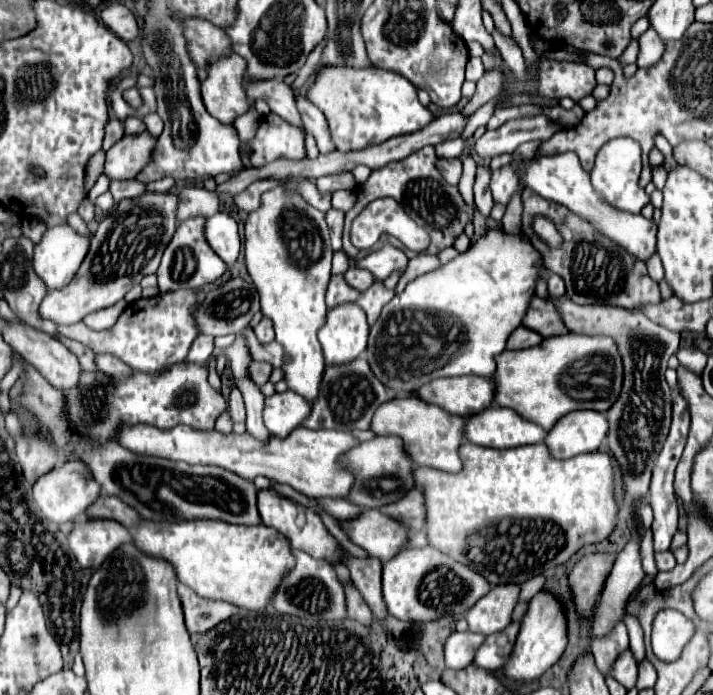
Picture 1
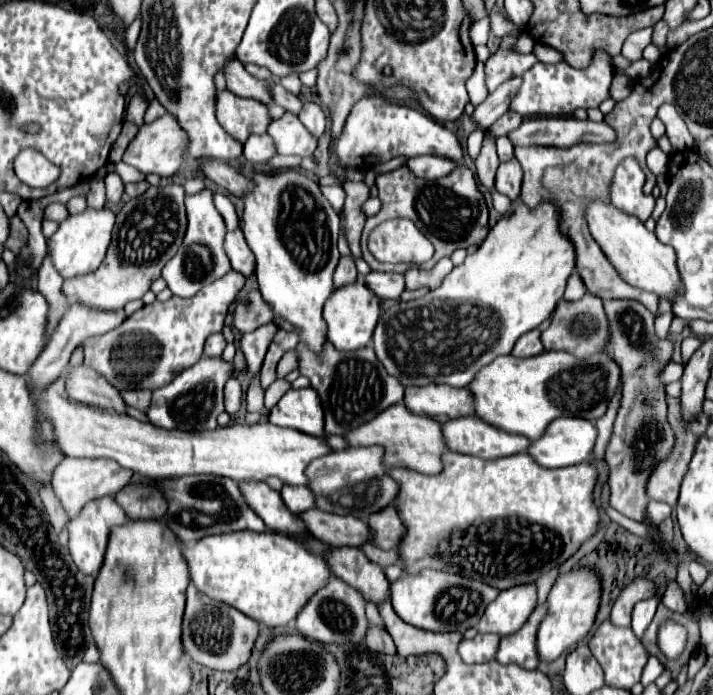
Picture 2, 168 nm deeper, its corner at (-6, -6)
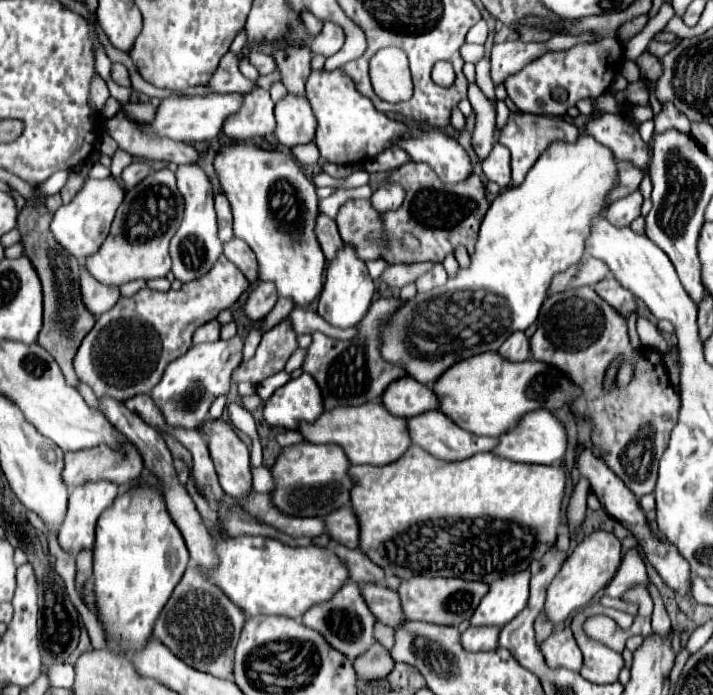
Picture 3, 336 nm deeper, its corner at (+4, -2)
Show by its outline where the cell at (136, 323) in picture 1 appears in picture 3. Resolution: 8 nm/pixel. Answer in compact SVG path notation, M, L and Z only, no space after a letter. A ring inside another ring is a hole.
M220 255L212 271L202 279L184 283L178 291L140 289L132 297L120 297L84 337L74 359L78 379L90 385L98 399L110 395L112 399L126 401L134 395L148 395L162 379L166 365L190 349L192 333L222 309L232 307L248 287L250 281L242 271Z

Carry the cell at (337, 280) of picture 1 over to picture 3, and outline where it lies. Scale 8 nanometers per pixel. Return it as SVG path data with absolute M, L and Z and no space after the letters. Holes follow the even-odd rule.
M324 213L318 215L318 225L314 227L314 231L318 231L318 243L322 247L322 253L326 255L326 261L332 261L338 253L338 249L342 247L342 239L338 235L338 227L336 221L326 217Z

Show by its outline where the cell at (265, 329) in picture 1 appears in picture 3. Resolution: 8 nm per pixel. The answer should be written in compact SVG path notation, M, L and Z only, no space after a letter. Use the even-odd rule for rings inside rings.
M286 317L286 321L274 325L270 331L266 331L254 357L250 361L242 361L236 367L232 381L234 383L250 381L252 385L260 385L264 379L282 371L288 357L296 349L298 349L296 331L292 329L290 317Z

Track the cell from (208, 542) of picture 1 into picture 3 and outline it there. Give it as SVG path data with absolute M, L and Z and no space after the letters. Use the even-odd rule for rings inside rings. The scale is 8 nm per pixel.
M230 537L216 543L220 565L214 571L202 571L212 579L234 605L250 615L286 615L300 619L314 603L330 599L338 587L348 581L346 563L326 547L290 547L270 537Z

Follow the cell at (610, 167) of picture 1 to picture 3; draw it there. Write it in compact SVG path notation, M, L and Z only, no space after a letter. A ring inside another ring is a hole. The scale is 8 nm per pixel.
M634 191L614 201L606 211L606 219L616 227L630 227L630 223L640 217L640 207L642 207L642 193Z

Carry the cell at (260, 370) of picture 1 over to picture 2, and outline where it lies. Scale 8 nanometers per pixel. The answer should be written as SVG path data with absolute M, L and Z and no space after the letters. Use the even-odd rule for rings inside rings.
M288 351L282 359L280 359L280 363L278 363L278 369L276 369L276 375L278 375L278 379L284 379L290 371L294 371L296 369L296 351Z

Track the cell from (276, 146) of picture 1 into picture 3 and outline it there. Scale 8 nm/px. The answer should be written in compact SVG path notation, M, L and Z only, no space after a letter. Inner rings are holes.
M286 93L286 97L276 103L276 123L276 139L286 147L310 143L314 139L316 119L308 99Z

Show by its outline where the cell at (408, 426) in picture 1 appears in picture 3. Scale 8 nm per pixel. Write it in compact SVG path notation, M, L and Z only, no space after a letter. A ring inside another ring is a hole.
M380 401L364 403L362 407L336 407L334 411L324 411L318 421L302 423L298 433L310 443L336 443L346 451L352 465L388 465L398 459L408 447L410 437L406 431L406 419L394 417L382 407Z

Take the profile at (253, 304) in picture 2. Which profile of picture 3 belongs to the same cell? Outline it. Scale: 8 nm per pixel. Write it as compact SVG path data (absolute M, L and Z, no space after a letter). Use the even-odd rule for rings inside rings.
M260 283L256 285L256 289L250 293L246 305L244 305L244 313L254 319L254 321L260 321L262 317L268 315L268 311L274 307L278 299L278 293L276 293L276 287L274 283Z

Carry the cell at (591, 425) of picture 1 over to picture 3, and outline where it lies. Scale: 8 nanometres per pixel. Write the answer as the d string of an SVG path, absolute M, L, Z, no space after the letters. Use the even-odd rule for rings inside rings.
M538 409L538 411L532 411L530 415L524 415L518 421L518 427L514 431L506 431L506 435L498 437L498 447L494 447L492 453L518 463L554 465L566 453L566 429L552 413Z

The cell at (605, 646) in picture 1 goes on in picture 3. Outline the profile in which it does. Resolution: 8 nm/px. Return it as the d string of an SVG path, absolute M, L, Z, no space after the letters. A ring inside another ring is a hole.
M630 549L624 555L624 561L616 573L616 577L612 579L612 583L606 587L606 595L610 597L622 597L622 593L632 585L632 583L648 583L648 575L646 575L646 567L644 567L644 559L642 553L638 549Z

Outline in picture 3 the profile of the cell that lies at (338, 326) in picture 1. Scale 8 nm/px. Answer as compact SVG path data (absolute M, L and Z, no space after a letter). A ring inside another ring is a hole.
M344 243L338 255L326 267L326 283L318 301L318 313L336 327L354 327L368 311L374 295L374 283L368 275L366 263L358 259L354 247Z

